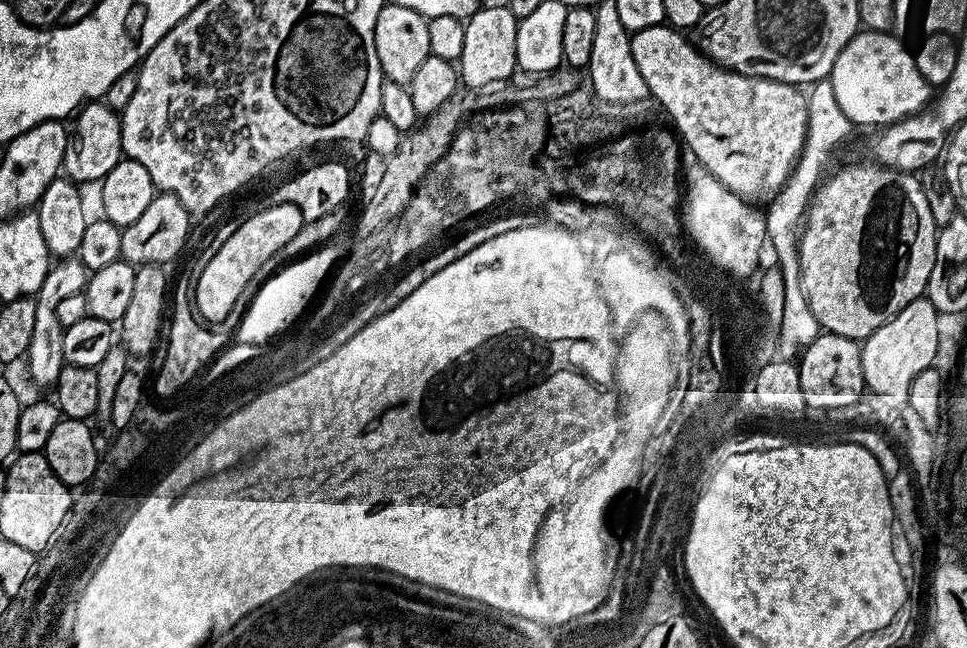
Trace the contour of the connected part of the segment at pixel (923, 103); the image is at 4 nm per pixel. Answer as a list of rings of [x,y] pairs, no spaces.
[[[861,30],[846,42],[842,54],[838,54],[830,77],[832,89],[836,104],[842,106],[842,114],[846,114],[853,125],[897,124],[929,107],[934,96],[933,85],[918,74],[913,49],[907,48],[899,39],[903,40],[891,31]]]

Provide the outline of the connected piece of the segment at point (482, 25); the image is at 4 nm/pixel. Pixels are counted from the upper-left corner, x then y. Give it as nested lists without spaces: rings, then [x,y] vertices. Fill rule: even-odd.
[[[506,6],[500,8],[477,7],[474,15],[469,16],[464,29],[466,39],[462,46],[462,54],[458,61],[458,80],[468,90],[488,90],[500,86],[503,80],[517,75],[516,39],[517,21],[512,11]]]

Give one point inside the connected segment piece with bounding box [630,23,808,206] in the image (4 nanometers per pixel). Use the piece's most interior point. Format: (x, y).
(747, 132)

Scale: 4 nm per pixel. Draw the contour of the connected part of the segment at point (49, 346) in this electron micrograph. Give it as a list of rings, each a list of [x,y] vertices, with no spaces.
[[[64,258],[53,263],[46,274],[46,282],[42,282],[40,289],[36,291],[36,315],[32,340],[26,355],[26,363],[30,368],[33,380],[40,386],[51,387],[55,385],[58,374],[64,367],[64,355],[62,354],[62,338],[65,327],[58,320],[56,310],[58,302],[65,301],[71,295],[83,293],[84,286],[88,282],[90,272],[79,259]]]

